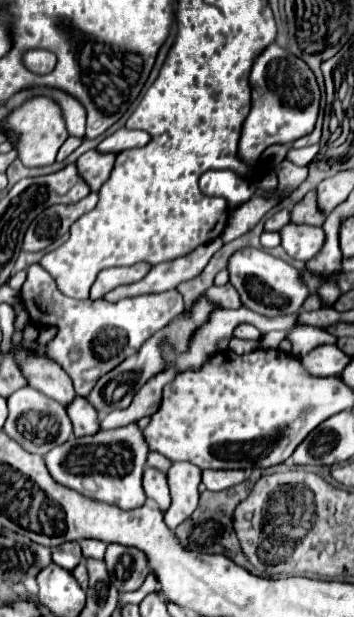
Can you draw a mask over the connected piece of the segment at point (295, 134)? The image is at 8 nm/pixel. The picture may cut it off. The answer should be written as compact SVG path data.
M270 44L258 56L258 62L254 62L250 74L250 86L252 86L252 110L242 128L238 154L248 164L256 164L266 148L274 144L292 144L294 140L314 130L320 108L320 88L308 64L292 56L278 44Z

